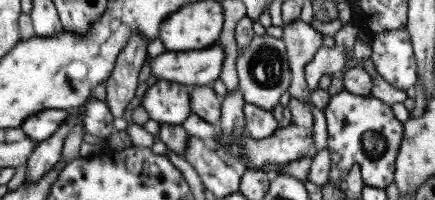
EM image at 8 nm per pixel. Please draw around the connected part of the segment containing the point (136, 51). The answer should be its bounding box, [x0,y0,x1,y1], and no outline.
[104,32,146,119]

